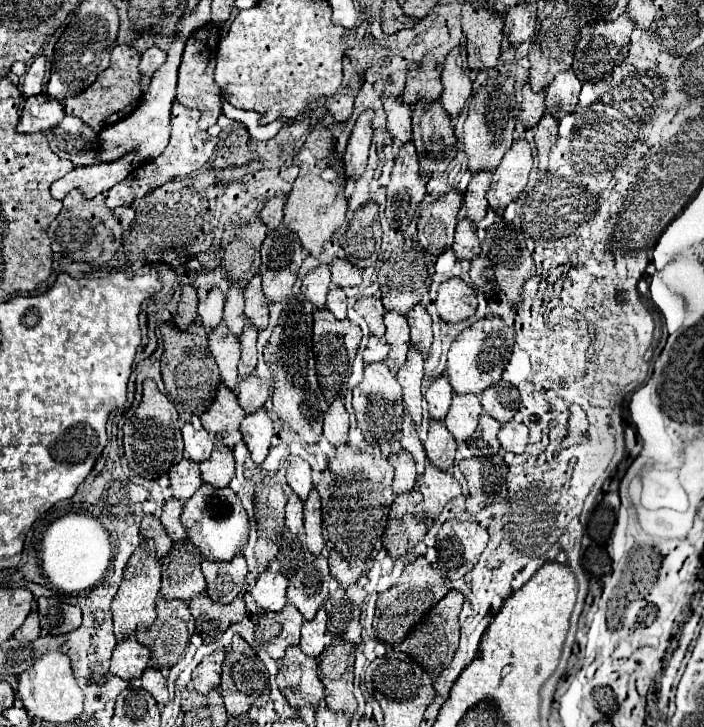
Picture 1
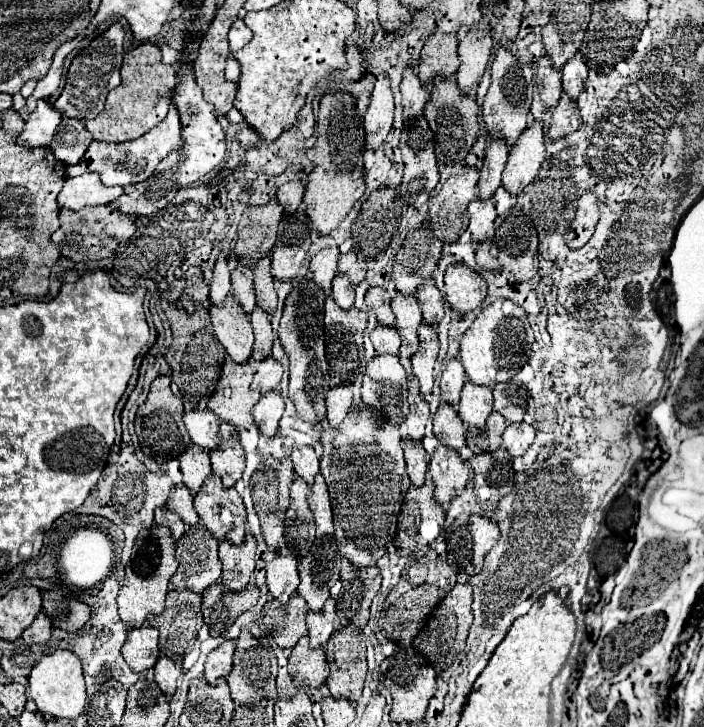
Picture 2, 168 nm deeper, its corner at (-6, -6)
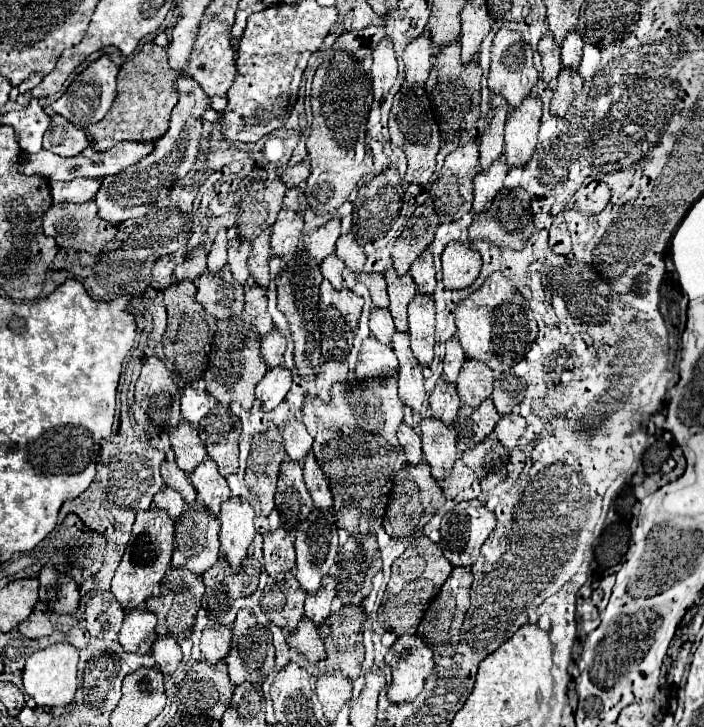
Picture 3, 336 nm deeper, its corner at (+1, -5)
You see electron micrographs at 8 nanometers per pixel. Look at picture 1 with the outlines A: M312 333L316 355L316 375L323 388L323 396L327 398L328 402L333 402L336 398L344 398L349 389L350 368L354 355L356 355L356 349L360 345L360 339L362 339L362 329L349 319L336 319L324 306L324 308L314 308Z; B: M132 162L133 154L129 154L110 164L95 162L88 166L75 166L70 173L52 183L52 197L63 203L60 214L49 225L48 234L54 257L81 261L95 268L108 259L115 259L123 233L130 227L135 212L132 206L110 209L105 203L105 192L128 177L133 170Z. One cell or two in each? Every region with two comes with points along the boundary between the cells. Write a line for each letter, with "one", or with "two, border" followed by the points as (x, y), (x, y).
A: one
B: two, border (104, 194), (99, 193), (91, 198), (87, 198), (77, 189), (73, 189), (62, 201)

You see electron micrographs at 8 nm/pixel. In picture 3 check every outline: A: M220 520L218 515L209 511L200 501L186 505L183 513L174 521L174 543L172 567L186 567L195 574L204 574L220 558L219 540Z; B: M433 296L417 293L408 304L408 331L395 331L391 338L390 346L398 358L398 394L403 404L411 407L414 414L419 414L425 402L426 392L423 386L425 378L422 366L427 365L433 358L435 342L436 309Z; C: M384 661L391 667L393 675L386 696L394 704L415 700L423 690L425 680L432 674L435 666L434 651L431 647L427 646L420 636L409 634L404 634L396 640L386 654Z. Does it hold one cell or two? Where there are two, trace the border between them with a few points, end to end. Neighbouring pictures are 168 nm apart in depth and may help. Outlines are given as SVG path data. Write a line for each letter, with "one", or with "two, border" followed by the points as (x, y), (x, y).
A: one
B: two, border (408, 331), (410, 349), (422, 365)
C: one

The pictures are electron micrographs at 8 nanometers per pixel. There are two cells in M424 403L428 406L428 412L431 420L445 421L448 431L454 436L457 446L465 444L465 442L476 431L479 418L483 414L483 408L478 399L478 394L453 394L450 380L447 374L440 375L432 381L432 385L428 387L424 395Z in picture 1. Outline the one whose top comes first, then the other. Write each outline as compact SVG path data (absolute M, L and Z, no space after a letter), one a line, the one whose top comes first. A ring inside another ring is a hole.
M447 374L440 375L432 381L424 395L431 420L443 421L448 414L453 398L453 390Z
M453 394L448 414L443 421L454 436L458 447L465 444L476 431L481 414L483 408L478 394Z

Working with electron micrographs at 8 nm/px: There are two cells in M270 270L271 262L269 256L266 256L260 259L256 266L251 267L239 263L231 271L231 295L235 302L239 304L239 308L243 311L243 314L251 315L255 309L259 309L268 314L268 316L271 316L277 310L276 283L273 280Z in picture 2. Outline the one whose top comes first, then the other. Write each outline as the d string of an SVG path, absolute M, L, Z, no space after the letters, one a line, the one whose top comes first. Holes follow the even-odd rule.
M269 256L260 259L258 264L252 268L257 309L271 316L277 310L277 293L275 291L276 283L270 273L271 262Z
M239 263L231 271L231 295L243 314L251 315L257 309L253 286L253 268Z

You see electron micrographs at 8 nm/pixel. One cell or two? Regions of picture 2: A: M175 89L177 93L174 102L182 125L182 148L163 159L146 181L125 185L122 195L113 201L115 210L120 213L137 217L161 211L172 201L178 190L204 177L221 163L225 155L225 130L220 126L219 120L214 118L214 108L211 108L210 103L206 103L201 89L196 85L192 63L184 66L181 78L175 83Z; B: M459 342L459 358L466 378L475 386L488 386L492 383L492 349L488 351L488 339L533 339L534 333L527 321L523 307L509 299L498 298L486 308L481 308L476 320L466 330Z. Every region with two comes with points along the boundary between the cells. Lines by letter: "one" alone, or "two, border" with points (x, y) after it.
A: one
B: one

